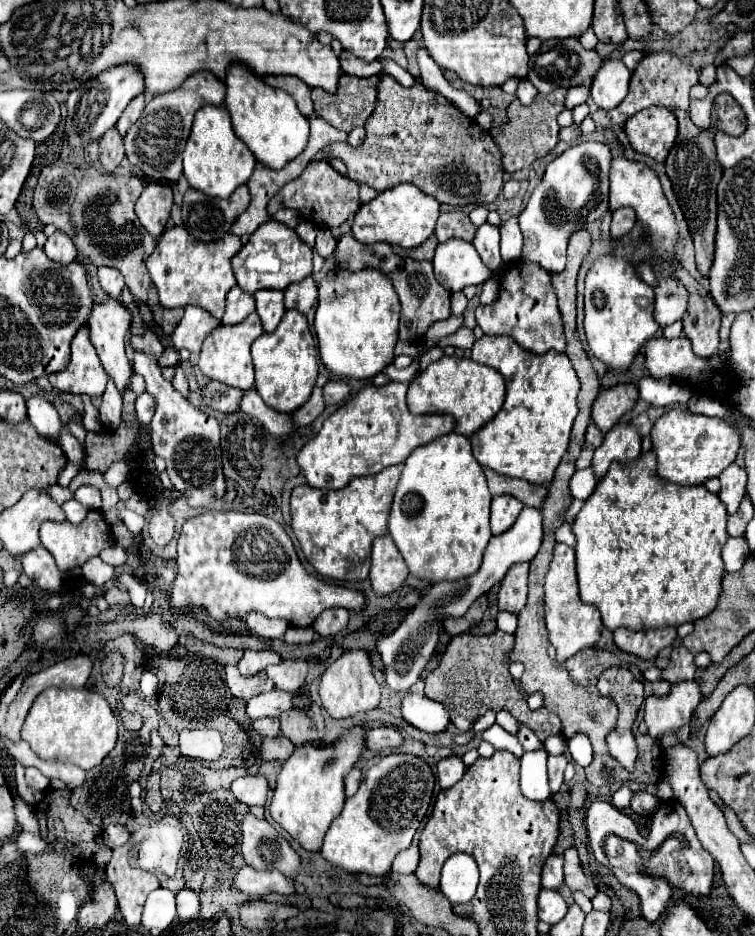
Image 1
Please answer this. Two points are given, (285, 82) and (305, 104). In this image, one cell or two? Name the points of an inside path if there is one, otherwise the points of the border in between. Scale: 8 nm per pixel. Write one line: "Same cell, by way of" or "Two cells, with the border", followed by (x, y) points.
Same cell, by way of (297, 93)

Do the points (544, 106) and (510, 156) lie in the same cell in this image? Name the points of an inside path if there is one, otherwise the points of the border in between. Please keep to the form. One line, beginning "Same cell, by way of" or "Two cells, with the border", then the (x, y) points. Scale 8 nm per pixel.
Same cell, by way of (527, 134)

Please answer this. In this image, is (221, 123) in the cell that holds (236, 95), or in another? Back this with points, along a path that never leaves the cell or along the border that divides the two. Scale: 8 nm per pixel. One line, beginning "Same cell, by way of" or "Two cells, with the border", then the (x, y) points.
Two cells, with the border (224, 104), (228, 114), (231, 116), (235, 135), (249, 148), (249, 151), (251, 151), (258, 162)

